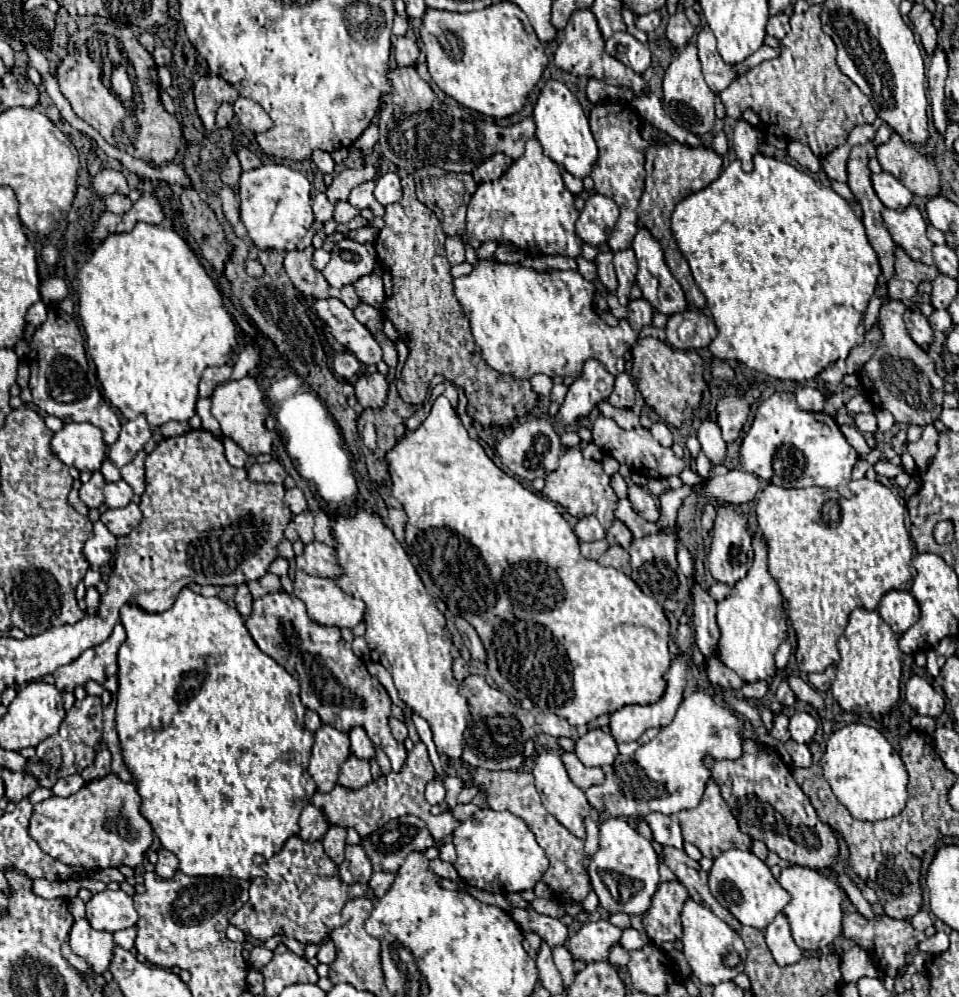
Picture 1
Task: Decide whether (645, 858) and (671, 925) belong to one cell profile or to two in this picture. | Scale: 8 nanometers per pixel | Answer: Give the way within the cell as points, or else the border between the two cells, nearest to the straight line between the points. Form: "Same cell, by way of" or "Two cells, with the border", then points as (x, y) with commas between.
Two cells, with the border (643, 917), (647, 915), (647, 910), (651, 908), (651, 902), (653, 896), (655, 895), (655, 892), (657, 892), (657, 890), (659, 889), (660, 881)

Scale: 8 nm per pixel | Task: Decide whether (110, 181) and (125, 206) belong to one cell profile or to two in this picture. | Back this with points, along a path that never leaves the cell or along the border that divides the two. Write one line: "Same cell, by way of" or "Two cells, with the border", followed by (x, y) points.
Two cells, with the border (104, 199), (116, 193), (123, 196), (128, 196)

